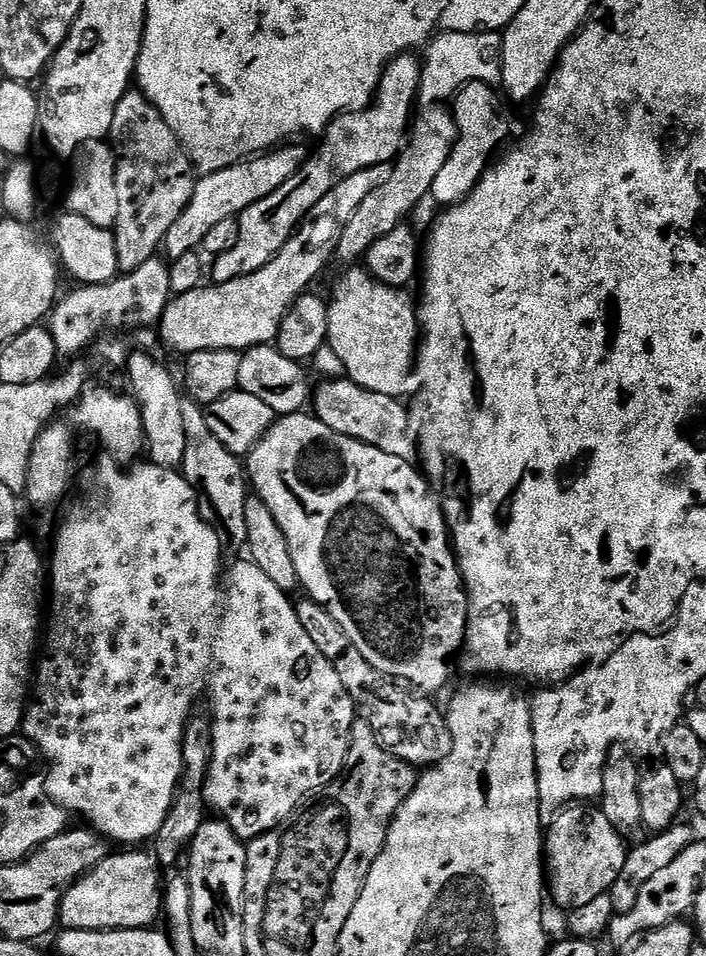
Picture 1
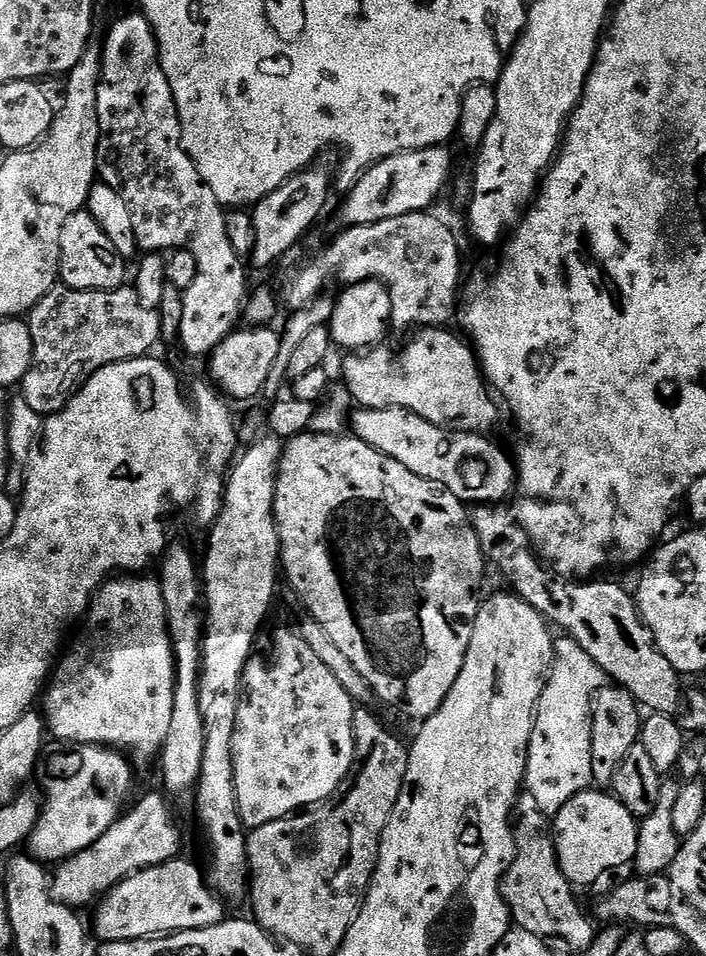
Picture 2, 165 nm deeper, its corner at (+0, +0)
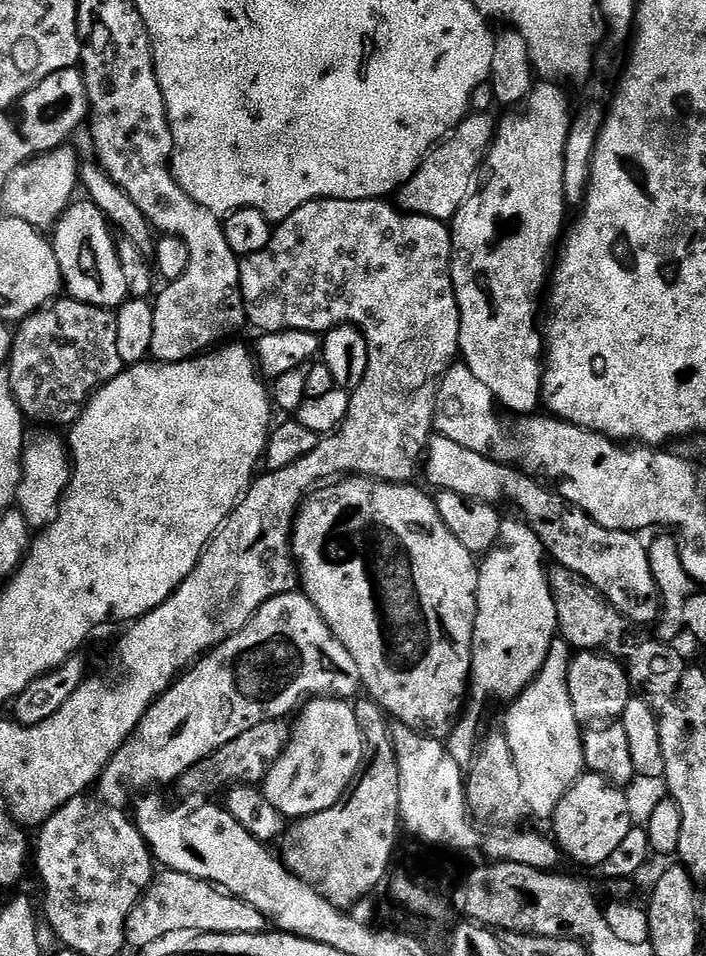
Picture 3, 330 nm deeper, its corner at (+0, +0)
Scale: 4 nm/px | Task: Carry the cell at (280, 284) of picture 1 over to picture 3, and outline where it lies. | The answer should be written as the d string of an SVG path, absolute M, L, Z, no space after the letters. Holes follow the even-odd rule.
M488 114L469 115L451 136L425 155L415 174L398 190L398 204L405 213L451 221L468 197L473 195L472 183L476 180L476 171L479 168L481 171L492 147L492 137L496 134L497 121L492 118Z

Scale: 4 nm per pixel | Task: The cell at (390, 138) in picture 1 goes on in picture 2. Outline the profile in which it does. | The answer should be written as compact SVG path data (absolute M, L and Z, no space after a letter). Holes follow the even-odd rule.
M309 166L302 172L290 177L278 190L266 194L251 209L254 222L254 250L250 260L260 268L268 268L276 264L307 232L308 227L320 216L320 211L328 204L328 184L330 188L330 172L324 168Z

